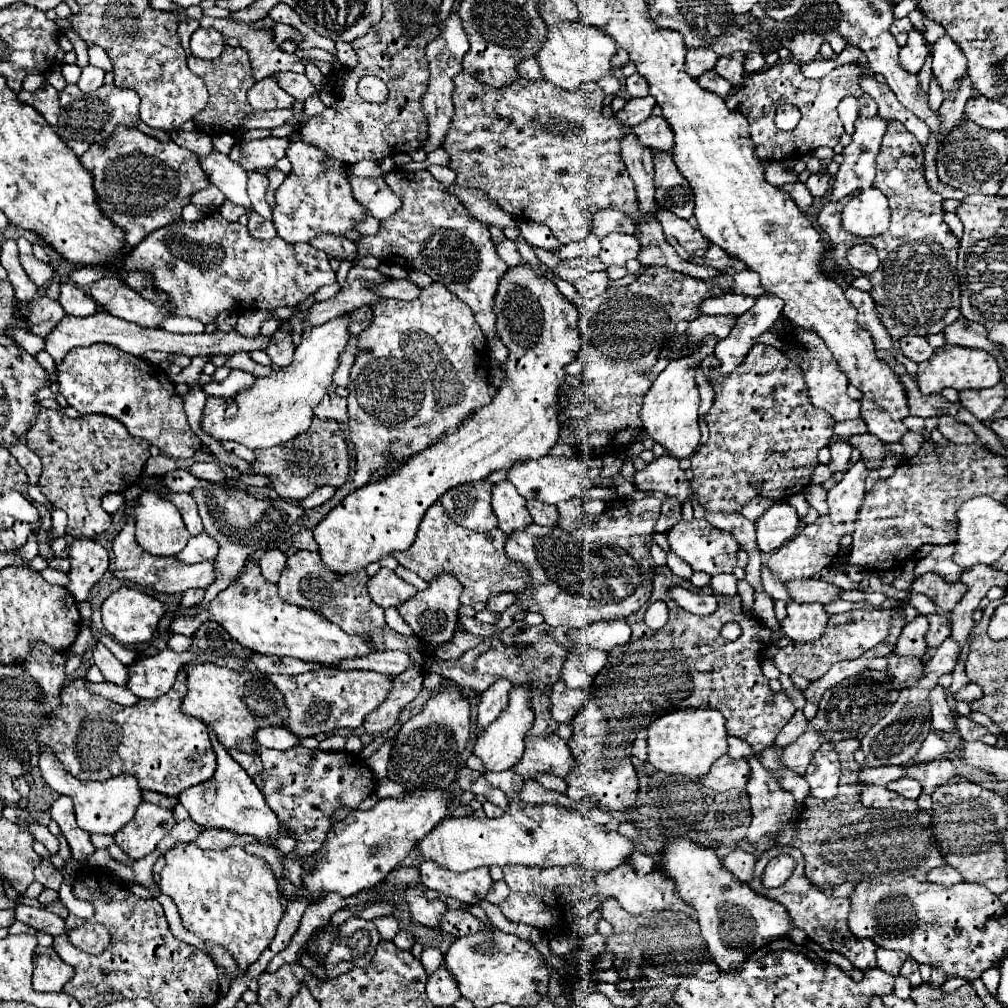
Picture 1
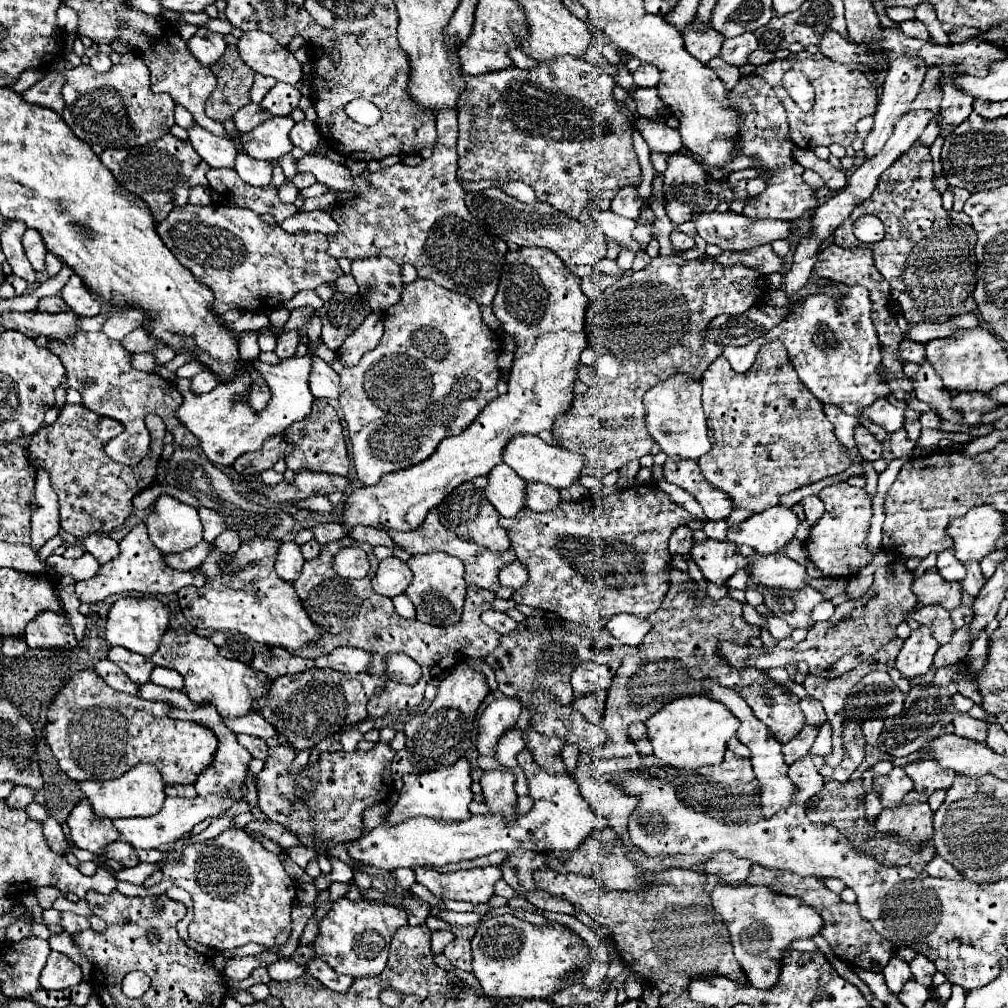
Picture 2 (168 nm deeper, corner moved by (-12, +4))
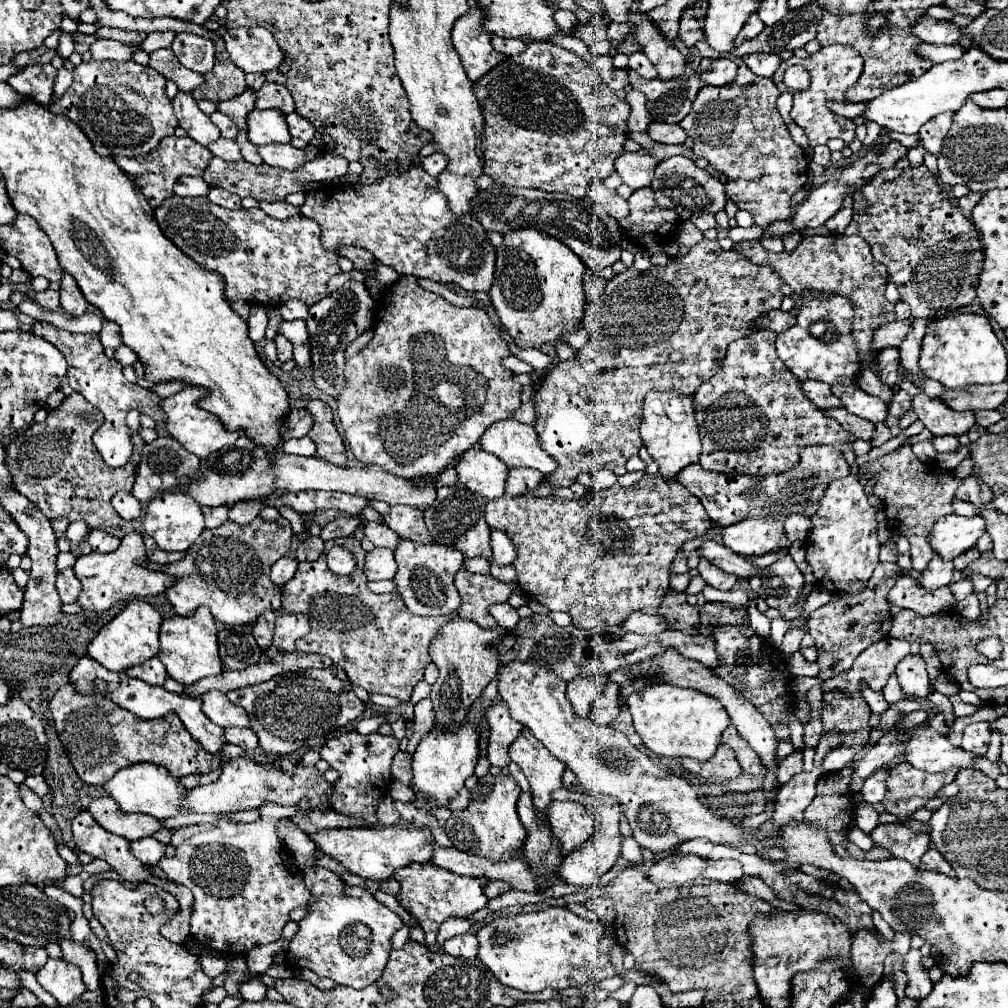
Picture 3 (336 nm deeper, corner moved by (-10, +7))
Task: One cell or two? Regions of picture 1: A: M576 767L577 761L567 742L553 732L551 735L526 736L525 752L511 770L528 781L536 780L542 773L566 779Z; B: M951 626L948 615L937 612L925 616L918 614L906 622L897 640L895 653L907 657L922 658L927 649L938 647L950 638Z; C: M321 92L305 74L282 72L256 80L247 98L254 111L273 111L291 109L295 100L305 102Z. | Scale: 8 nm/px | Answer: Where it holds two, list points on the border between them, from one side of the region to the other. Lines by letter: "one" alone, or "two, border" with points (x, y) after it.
A: one
B: two, border (928, 616), (927, 629), (923, 636), (927, 648)
C: two, border (276, 74), (276, 81), (295, 99)

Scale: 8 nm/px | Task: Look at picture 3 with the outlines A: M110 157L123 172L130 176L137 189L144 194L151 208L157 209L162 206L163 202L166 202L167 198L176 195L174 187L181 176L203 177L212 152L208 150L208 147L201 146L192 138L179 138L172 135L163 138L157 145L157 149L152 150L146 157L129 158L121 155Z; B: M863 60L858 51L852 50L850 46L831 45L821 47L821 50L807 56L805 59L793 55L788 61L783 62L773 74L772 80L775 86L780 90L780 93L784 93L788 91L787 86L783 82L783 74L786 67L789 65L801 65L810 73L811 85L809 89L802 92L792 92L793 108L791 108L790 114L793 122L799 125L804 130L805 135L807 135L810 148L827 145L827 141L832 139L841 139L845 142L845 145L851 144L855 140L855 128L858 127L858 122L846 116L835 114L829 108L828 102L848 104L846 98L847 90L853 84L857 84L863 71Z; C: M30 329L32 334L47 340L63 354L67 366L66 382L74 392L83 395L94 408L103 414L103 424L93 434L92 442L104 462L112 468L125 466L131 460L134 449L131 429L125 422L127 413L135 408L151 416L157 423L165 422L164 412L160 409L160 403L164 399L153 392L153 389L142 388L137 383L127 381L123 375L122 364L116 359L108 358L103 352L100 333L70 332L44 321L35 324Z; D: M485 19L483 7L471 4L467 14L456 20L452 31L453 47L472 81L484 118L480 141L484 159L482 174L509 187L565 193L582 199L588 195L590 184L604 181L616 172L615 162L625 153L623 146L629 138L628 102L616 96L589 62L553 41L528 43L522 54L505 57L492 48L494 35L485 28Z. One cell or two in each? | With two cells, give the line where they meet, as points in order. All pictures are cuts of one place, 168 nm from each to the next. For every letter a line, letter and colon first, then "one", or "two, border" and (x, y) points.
A: one
B: one
C: one
D: two, border (506, 57), (489, 70), (472, 82)

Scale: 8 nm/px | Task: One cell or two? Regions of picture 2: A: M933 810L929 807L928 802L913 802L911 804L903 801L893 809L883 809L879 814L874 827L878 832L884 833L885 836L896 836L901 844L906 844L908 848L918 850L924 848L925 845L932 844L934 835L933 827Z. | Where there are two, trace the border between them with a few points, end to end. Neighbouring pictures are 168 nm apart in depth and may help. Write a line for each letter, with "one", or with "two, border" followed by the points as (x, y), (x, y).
A: one

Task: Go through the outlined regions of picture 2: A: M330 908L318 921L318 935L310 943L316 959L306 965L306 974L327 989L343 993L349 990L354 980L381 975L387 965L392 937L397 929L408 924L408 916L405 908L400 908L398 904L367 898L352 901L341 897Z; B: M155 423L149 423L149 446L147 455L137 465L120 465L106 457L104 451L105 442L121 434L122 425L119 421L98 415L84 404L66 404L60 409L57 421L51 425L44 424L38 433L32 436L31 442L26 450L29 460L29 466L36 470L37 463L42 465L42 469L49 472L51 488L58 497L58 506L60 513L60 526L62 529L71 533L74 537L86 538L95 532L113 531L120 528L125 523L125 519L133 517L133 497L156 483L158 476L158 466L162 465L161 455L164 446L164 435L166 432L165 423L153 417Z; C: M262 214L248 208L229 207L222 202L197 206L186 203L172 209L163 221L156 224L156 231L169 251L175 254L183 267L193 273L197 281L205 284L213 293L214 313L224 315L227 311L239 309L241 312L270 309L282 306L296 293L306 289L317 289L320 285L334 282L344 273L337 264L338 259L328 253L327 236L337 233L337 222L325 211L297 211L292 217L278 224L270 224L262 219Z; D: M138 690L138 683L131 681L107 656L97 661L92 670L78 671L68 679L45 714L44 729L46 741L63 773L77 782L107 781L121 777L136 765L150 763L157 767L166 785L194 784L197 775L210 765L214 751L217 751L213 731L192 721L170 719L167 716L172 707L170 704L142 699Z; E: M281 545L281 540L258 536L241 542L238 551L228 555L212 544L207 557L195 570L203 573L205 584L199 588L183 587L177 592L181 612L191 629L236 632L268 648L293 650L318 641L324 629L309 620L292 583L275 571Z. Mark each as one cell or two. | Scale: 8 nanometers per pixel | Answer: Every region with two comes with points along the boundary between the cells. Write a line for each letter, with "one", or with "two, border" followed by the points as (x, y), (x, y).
A: two, border (316, 958), (322, 959), (337, 972), (351, 976), (354, 979)
B: one
C: two, border (277, 224), (288, 232), (315, 231), (327, 235)
D: two, border (91, 670), (111, 687), (137, 696)
E: one

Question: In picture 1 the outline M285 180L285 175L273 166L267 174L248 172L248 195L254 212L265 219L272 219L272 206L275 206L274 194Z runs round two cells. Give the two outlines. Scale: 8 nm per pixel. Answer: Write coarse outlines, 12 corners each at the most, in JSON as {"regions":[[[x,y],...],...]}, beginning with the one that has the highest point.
{"regions":[[[277,167],[268,169],[270,187],[268,202],[275,206],[274,194],[285,180],[285,175]],[[248,172],[248,195],[254,212],[272,219],[269,178]]]}

